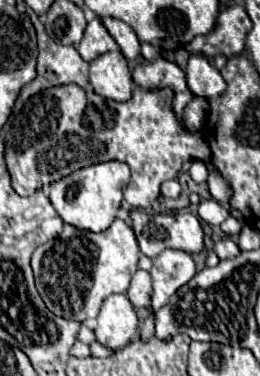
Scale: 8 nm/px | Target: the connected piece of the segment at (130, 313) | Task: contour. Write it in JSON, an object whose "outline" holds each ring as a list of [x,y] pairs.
{"outline":[[[111,294],[105,298],[97,316],[97,342],[109,350],[127,346],[139,328],[139,320],[133,304],[125,294]]]}

